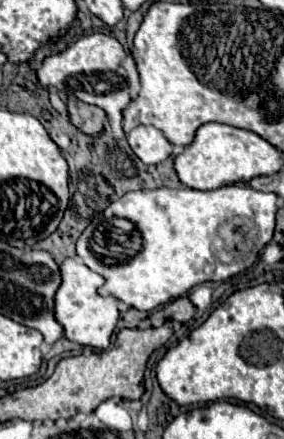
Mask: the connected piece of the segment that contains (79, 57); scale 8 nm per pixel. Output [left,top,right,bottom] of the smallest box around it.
[37,33,129,137]

